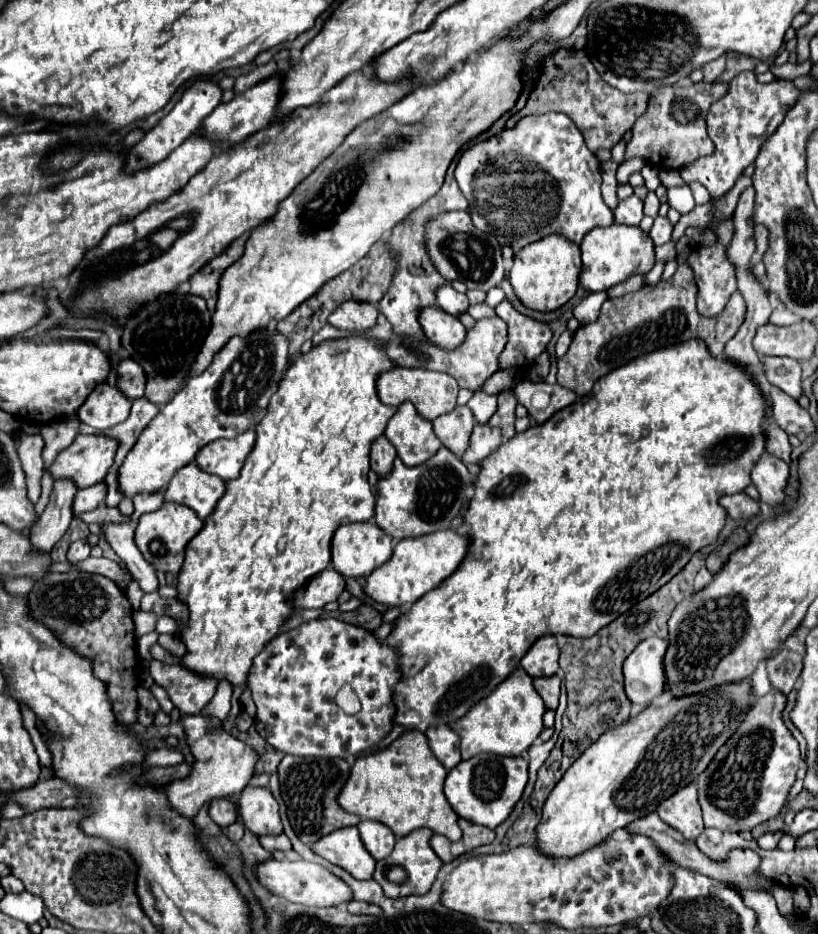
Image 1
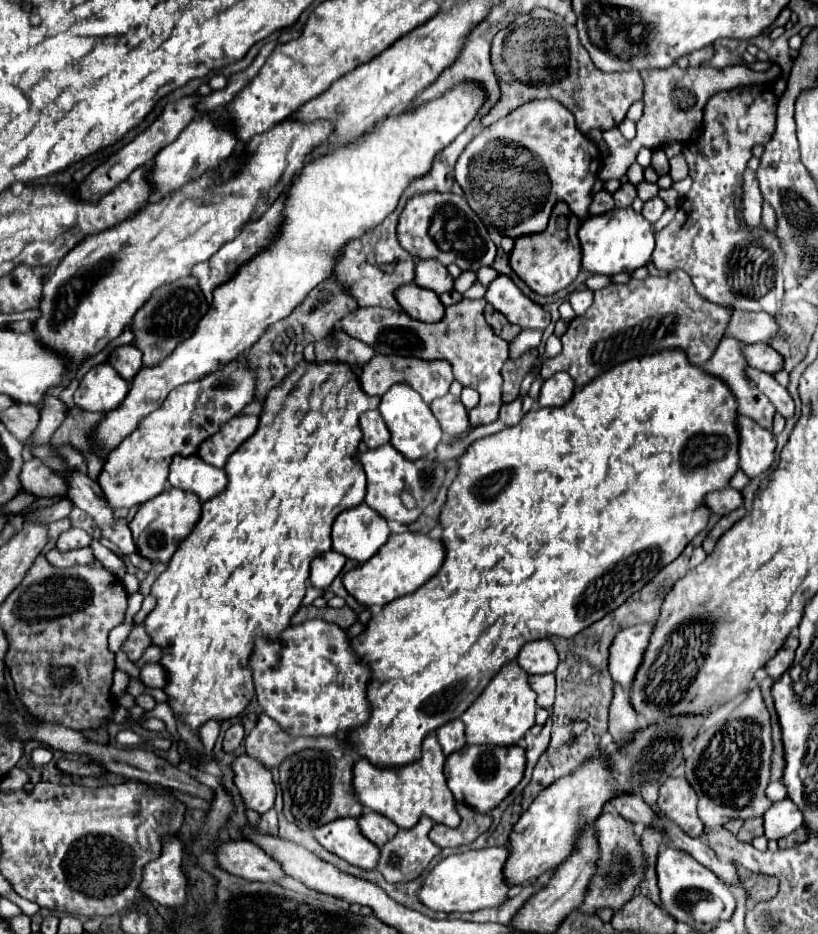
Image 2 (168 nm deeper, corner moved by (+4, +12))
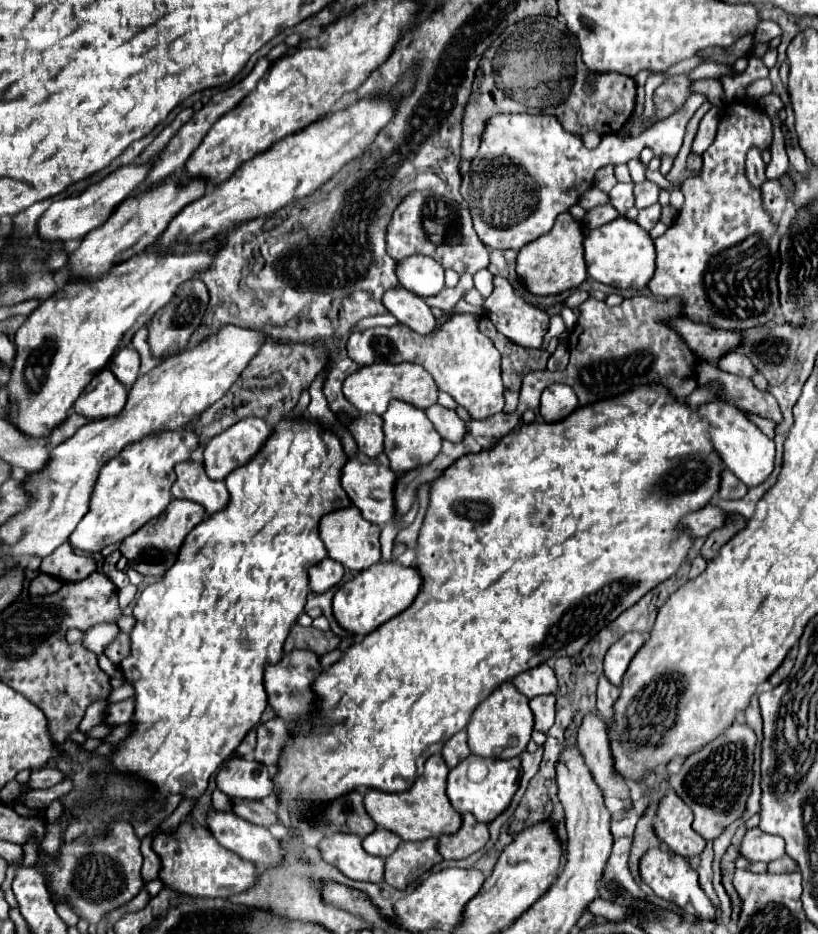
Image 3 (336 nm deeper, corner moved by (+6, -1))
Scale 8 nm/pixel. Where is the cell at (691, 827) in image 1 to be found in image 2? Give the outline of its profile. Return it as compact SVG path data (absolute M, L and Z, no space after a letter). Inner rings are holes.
M670 777L660 787L660 809L690 837L704 833L704 823L696 815L698 797L684 777Z

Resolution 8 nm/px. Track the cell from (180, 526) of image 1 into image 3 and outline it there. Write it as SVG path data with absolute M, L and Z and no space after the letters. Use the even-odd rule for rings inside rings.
M172 500L166 512L162 512L158 518L150 520L146 526L142 526L138 532L130 534L122 544L120 552L122 556L128 558L128 564L138 570L140 574L150 574L150 576L164 576L168 568L176 562L178 550L188 536L188 532L204 520L204 510L196 502L182 502L182 500Z

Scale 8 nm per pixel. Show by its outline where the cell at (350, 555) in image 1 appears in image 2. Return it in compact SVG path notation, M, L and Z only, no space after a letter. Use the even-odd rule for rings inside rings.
M368 505L342 511L332 525L332 547L344 557L364 563L388 541L386 519Z

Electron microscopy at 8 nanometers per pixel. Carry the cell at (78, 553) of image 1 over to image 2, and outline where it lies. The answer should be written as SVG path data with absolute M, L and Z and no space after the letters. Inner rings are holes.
M68 529L64 531L58 541L56 541L56 549L60 551L72 551L72 549L80 549L80 547L88 547L92 543L92 537L82 531L82 529Z

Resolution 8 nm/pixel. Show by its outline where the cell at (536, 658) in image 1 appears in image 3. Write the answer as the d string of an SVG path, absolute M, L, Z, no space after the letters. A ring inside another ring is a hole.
M546 662L518 674L512 682L528 698L556 692L556 676L554 676L554 670Z

